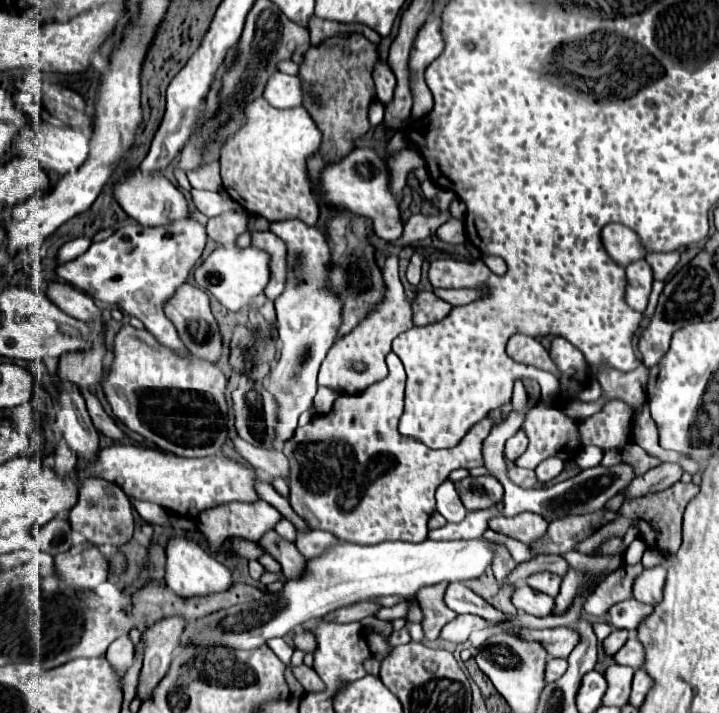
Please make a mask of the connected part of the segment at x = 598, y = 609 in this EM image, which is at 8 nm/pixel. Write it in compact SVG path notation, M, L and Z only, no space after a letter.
M622 565L614 573L610 573L586 599L584 611L594 617L604 617L608 609L620 601L632 599L632 585L636 577L642 573L642 565Z

